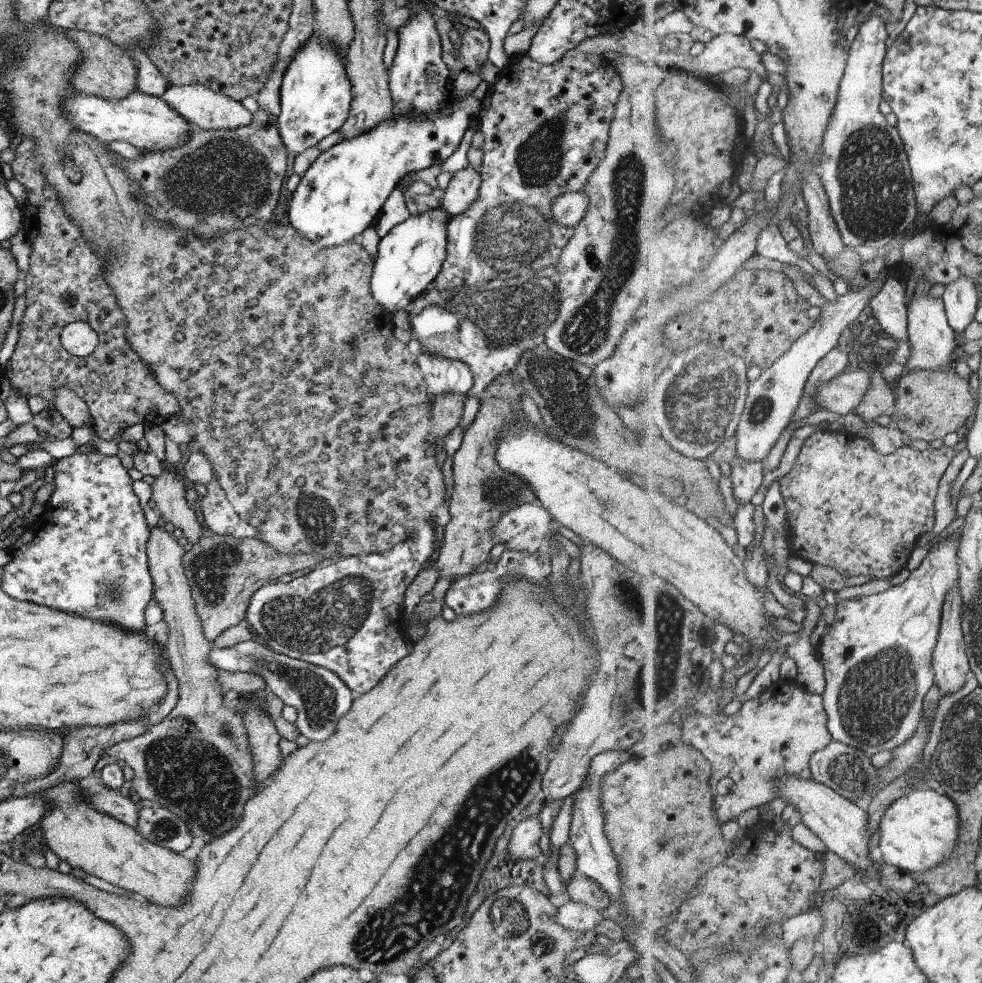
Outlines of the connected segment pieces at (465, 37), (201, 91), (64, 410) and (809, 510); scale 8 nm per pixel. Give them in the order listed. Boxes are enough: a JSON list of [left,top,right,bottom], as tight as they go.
[[455,27,490,74],[160,85,252,131],[53,387,93,429],[779,430,958,579]]

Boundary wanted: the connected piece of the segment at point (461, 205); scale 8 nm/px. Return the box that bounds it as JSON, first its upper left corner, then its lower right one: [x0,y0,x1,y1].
[440,166,480,216]

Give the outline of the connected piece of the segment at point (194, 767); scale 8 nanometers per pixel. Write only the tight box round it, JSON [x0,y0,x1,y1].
[97,519,256,844]

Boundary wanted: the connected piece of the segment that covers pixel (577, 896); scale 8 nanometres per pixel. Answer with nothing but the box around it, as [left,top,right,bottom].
[565,878,610,912]

